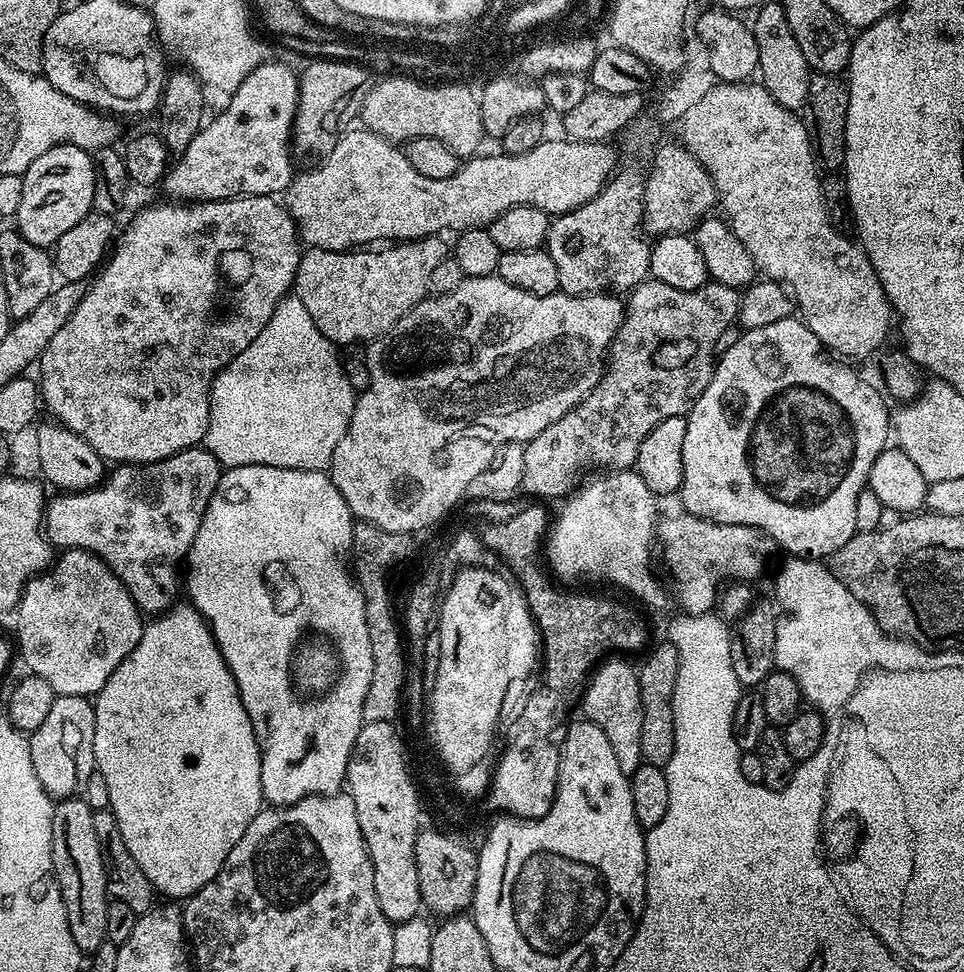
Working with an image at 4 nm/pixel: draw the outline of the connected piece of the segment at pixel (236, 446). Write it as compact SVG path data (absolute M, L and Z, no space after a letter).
M289 294L276 304L270 322L212 380L210 422L206 426L202 444L214 458L218 458L221 469L238 466L278 466L279 468L301 468L311 472L327 469L332 455L350 426L358 395L352 389L344 368L340 365L337 345L324 337L322 330L314 326L314 318L295 294Z

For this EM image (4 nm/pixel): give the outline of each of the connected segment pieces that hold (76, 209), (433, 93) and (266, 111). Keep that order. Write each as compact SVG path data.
M59 144L46 150L44 156L34 158L31 166L23 172L22 206L14 218L15 227L30 242L41 246L51 246L66 234L66 230L88 212L93 211L95 170L92 168L92 157L89 149Z
M391 80L386 84L379 82L378 87L372 92L372 96L369 96L367 105L367 115L362 120L363 127L370 132L376 132L378 135L384 137L385 140L391 140L393 142L407 142L409 140L417 140L425 136L426 138L438 138L438 142L446 142L446 146L450 146L450 150L454 150L454 154L458 154L462 158L471 158L481 151L480 143L486 140L484 134L484 127L482 126L482 110L480 109L480 97L471 87L467 89L460 88L439 88L430 89L417 87L416 84L408 83L404 80Z
M259 64L227 97L228 105L197 130L185 152L169 167L162 177L165 197L199 202L283 193L294 175L290 141L299 93L300 82L290 65Z

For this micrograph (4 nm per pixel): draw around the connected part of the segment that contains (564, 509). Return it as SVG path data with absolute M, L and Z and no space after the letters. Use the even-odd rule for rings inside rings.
M612 470L607 474L600 474L597 480L592 480L584 489L573 491L571 495L563 501L564 504L560 508L560 517L555 517L554 523L550 528L550 535L546 540L546 564L550 569L551 575L555 577L557 581L568 582L564 580L605 580L608 584L613 584L616 588L621 588L624 592L629 592L633 596L633 601L641 600L644 604L649 604L652 608L664 608L670 604L670 592L667 587L664 588L656 581L656 576L652 573L652 544L657 543L658 540L658 515L656 516L656 503L658 503L657 497L646 486L646 482L642 482L642 478L634 470Z

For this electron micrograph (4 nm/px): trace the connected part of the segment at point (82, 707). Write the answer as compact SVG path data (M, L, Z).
M57 696L50 706L50 714L46 714L42 726L30 734L30 762L34 762L34 774L38 774L38 782L53 798L76 798L83 793L86 778L96 766L94 758L94 726L96 725L96 709L93 701L87 696Z

